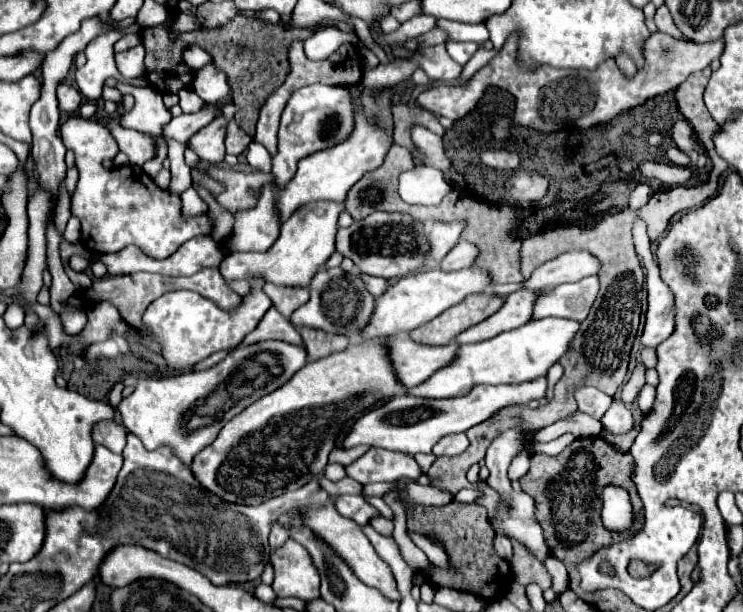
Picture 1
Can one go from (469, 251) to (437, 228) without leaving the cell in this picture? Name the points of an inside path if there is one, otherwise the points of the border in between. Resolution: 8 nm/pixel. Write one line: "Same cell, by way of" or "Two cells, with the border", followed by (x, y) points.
Two cells, with the border (438, 267), (439, 262), (442, 261), (442, 259), (444, 259), (444, 257), (459, 243), (459, 240), (461, 240)

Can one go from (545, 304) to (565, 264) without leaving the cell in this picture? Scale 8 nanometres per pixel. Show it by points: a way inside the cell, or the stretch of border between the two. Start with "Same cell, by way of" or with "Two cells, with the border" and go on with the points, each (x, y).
Two cells, with the border (540, 293), (542, 293), (543, 290), (551, 289), (564, 283), (579, 281), (580, 279), (584, 279), (584, 277), (589, 277), (590, 275), (597, 276)

